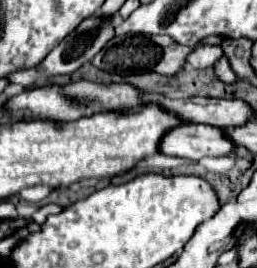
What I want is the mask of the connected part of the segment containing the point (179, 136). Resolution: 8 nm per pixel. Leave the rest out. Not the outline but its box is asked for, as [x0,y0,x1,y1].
[159,125,233,161]

